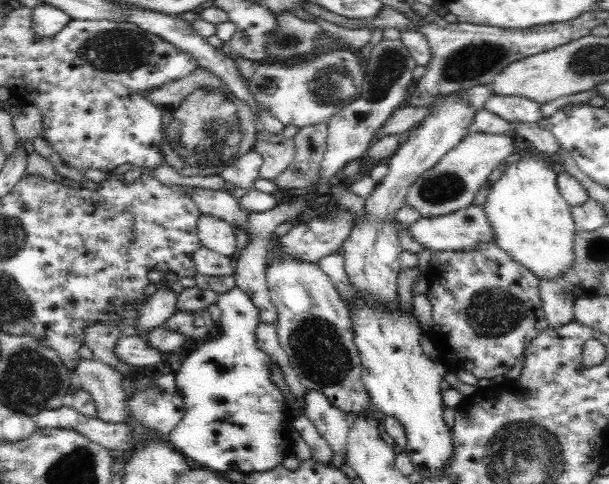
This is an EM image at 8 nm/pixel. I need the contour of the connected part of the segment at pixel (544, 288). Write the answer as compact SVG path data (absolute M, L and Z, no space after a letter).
M542 277L539 280L539 295L550 327L566 326L573 321L573 301L563 292L560 281Z

